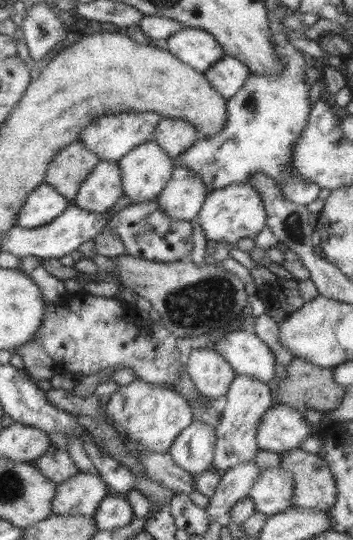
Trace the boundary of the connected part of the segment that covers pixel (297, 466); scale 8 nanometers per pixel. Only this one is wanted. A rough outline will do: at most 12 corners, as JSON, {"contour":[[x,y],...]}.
{"contour":[[300,448],[280,453],[292,472],[292,507],[336,504],[324,458]]}

